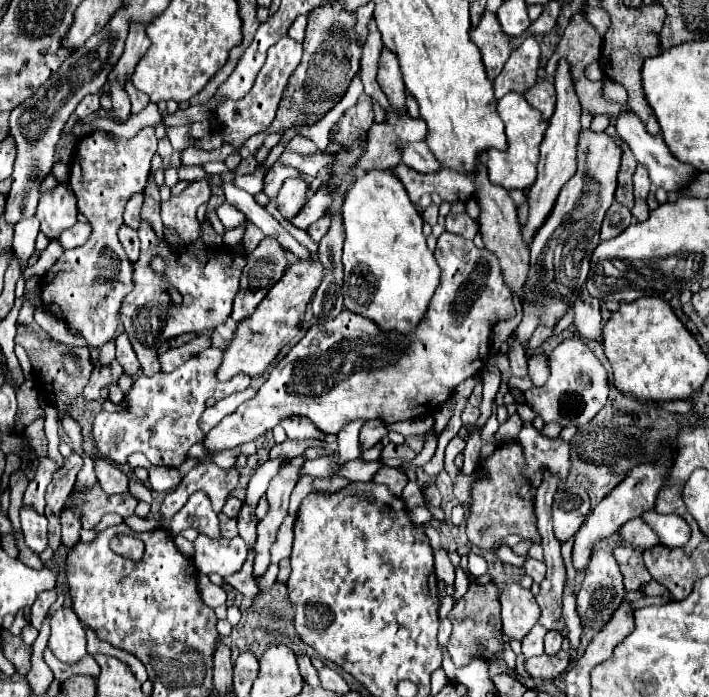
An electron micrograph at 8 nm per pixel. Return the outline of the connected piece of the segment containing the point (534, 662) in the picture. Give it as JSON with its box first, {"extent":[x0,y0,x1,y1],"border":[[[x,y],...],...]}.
{"extent":[526,651,570,681],"border":[[[560,651],[556,655],[540,655],[540,657],[530,657],[526,659],[526,671],[534,677],[534,679],[542,679],[542,681],[552,681],[556,679],[562,671],[568,669],[570,665],[570,655],[566,651]]]}

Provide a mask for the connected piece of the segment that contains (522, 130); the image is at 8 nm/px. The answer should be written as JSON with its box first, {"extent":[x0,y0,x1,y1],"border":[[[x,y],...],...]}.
{"extent":[486,91,546,189],"border":[[[510,91],[498,101],[498,113],[506,125],[506,137],[508,137],[508,149],[488,149],[486,151],[486,167],[490,181],[494,185],[500,185],[504,189],[526,189],[536,181],[536,165],[540,159],[540,141],[546,131],[546,121],[542,115],[536,113],[534,107],[530,107],[524,99],[524,95]]]}

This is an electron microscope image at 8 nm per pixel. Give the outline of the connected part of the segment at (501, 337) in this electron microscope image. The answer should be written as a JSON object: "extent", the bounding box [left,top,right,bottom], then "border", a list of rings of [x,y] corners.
{"extent":[492,294,522,349],"border":[[[512,294],[512,300],[516,309],[516,316],[510,320],[498,323],[492,331],[492,349],[499,349],[499,346],[507,340],[522,319],[522,305],[519,298]]]}

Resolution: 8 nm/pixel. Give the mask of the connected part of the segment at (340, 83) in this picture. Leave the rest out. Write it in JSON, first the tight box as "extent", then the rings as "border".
{"extent":[240,3,362,157],"border":[[[338,3],[320,5],[318,9],[314,9],[314,13],[310,13],[304,39],[304,55],[284,89],[284,97],[276,111],[276,119],[266,131],[246,141],[246,145],[240,149],[242,157],[254,155],[264,145],[266,137],[272,133],[288,133],[308,127],[308,115],[324,117],[344,97],[352,77],[360,69],[358,55],[362,55],[362,49],[354,39],[354,21],[354,13],[342,13],[342,5]]]}

